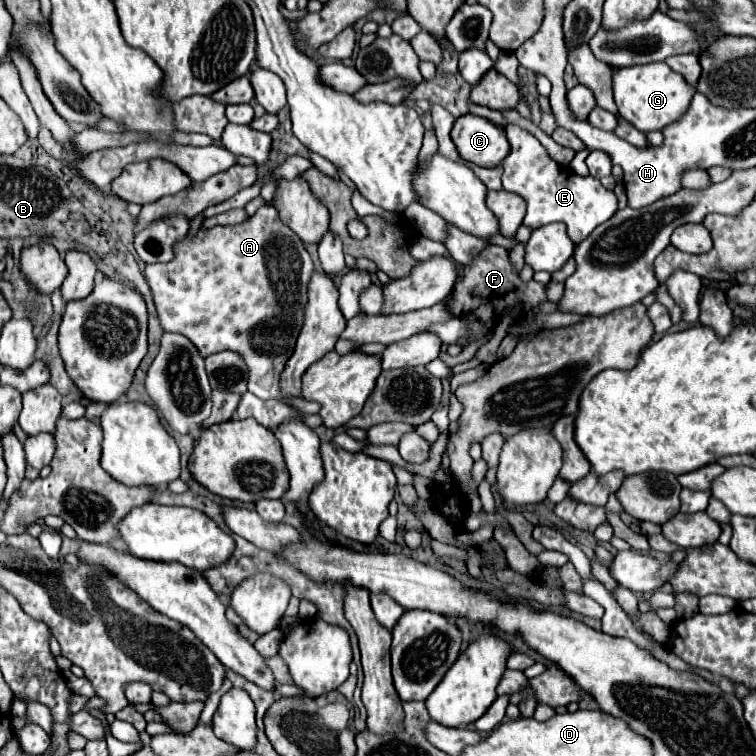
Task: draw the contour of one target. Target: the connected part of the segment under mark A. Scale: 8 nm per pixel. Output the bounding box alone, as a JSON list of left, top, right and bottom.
[144,204,318,414]

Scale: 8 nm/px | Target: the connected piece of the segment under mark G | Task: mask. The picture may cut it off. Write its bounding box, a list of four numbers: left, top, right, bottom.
[612,62,696,132]

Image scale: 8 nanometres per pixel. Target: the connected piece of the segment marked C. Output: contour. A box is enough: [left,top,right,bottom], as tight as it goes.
[452,114,510,166]

